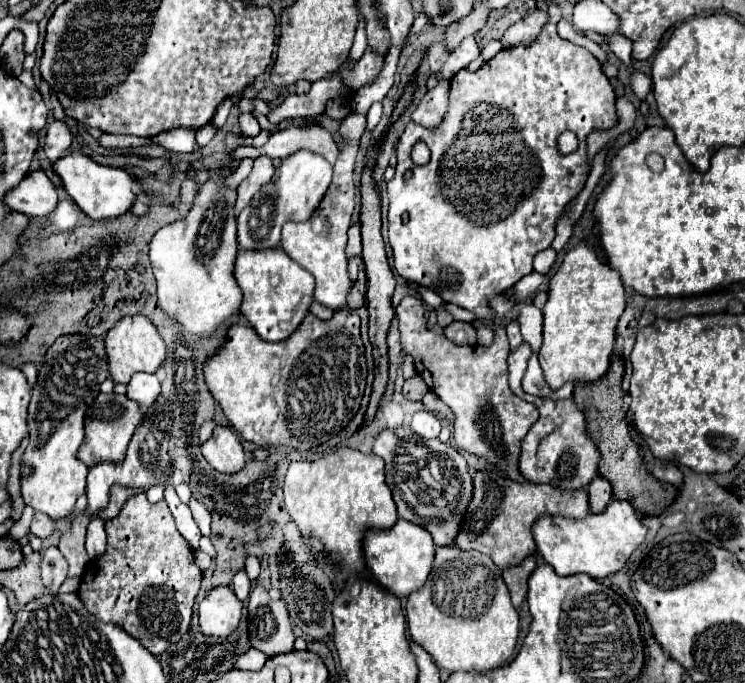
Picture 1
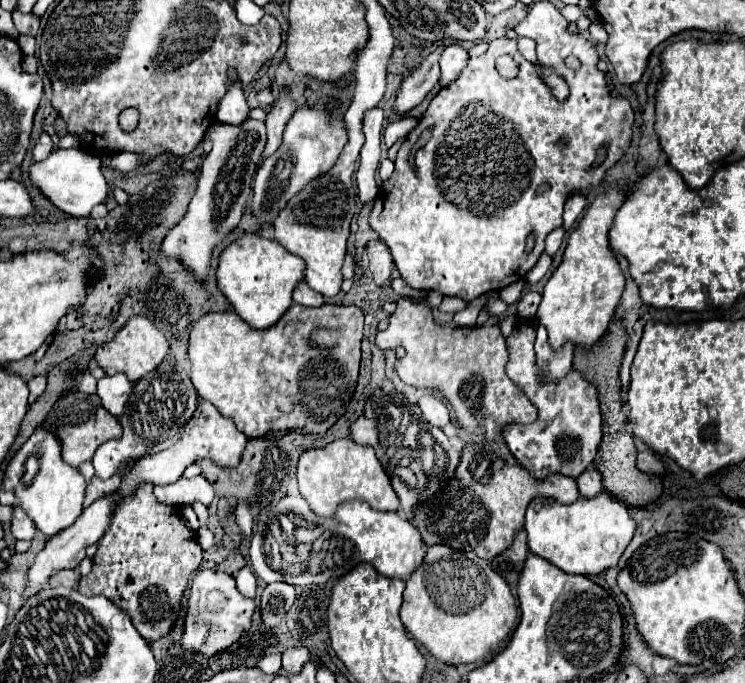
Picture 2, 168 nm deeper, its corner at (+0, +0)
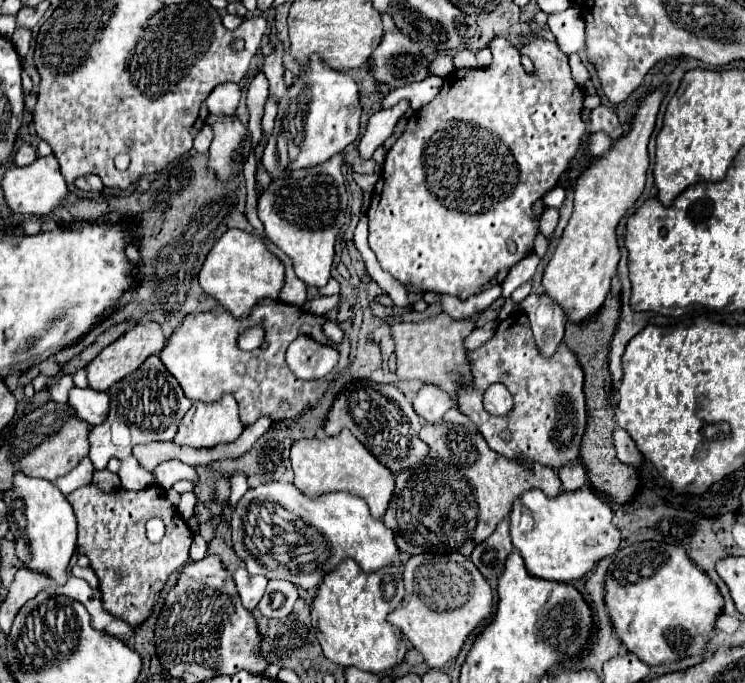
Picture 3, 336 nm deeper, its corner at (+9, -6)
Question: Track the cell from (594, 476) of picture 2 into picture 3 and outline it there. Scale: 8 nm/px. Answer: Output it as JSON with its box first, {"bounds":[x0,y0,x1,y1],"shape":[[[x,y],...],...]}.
{"bounds":[557,462,587,492],"shape":[[[573,462],[573,464],[567,464],[567,466],[561,468],[557,474],[559,474],[561,482],[563,482],[563,490],[565,490],[565,492],[575,492],[575,490],[579,490],[579,488],[585,484],[585,480],[587,480],[585,468],[583,468],[583,466],[575,466],[575,462]]]}

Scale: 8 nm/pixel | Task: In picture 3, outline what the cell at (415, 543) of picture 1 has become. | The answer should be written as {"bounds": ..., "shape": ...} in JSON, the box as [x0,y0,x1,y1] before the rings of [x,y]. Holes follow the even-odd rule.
{"bounds":[231,482,403,590],"shape":[[[267,482],[257,488],[247,490],[247,494],[237,502],[233,508],[231,518],[231,532],[233,532],[233,550],[237,556],[245,562],[245,568],[253,576],[265,576],[273,580],[287,580],[303,590],[317,588],[327,572],[333,572],[345,558],[353,558],[361,570],[365,572],[377,572],[385,566],[401,568],[403,562],[399,558],[401,550],[395,544],[395,534],[389,530],[383,520],[377,520],[369,514],[369,508],[365,500],[357,496],[349,496],[347,492],[333,492],[329,496],[321,496],[319,500],[309,500],[309,496],[301,496],[293,484],[281,484],[281,482]],[[271,526],[269,532],[257,534],[257,528]]]}

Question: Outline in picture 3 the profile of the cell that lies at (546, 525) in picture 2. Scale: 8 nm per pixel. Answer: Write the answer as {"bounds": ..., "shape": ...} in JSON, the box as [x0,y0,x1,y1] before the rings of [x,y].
{"bounds":[509,486,621,582],"shape":[[[589,486],[579,492],[561,492],[557,498],[547,498],[541,490],[527,490],[513,504],[509,516],[511,540],[533,576],[571,582],[587,576],[597,562],[619,550],[621,532],[611,518],[611,502]]]}

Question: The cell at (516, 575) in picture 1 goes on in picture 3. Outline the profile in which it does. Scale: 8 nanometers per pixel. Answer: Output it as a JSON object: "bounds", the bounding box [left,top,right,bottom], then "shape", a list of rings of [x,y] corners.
{"bounds":[471,520,513,588],"shape":[[[503,520],[497,526],[497,530],[493,532],[493,536],[489,536],[489,540],[481,542],[479,548],[473,550],[471,562],[481,570],[481,574],[487,578],[487,582],[495,588],[497,578],[503,574],[505,560],[511,552],[513,552],[513,544],[511,544],[511,536],[509,536],[509,522]]]}

